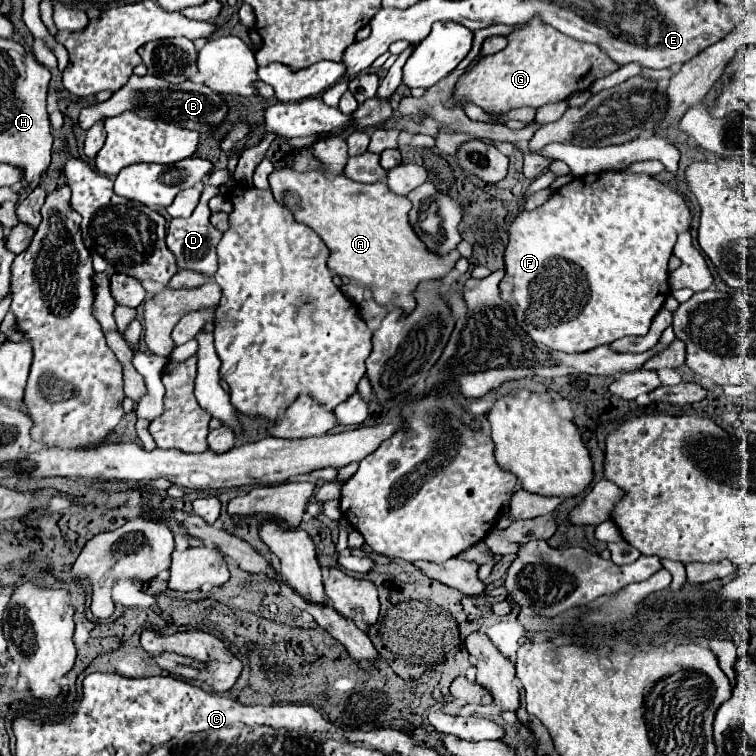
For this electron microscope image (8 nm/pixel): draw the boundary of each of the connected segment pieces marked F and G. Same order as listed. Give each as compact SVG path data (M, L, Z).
M601 172L601 174L589 174L583 178L575 178L571 184L559 188L553 192L553 196L539 206L533 212L521 214L509 228L509 244L505 250L505 278L499 284L501 298L513 308L517 324L535 340L545 344L551 350L559 352L585 352L603 344L611 344L617 338L623 336L643 336L647 334L653 316L659 312L661 304L667 298L667 262L673 252L675 240L679 232L685 232L691 224L691 212L675 190L667 188L665 184L657 182L655 178L647 174L623 174L623 172Z
M541 20L527 22L525 28L511 32L507 48L497 54L485 56L455 86L455 100L461 104L463 98L475 102L485 112L505 112L521 106L545 106L561 102L573 92L587 90L597 78L607 76L619 66L601 52L595 44L573 40Z

